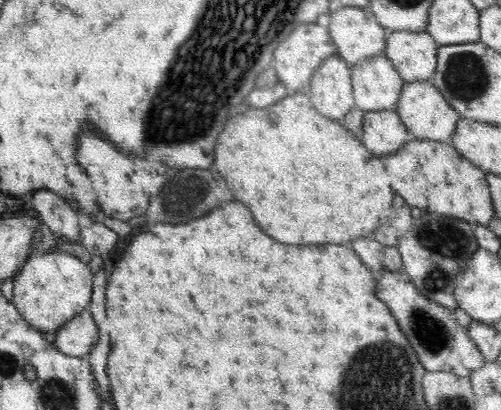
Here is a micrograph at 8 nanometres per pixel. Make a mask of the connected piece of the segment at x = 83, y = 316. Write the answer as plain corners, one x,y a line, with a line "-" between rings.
88,309
82,311
56,332
53,345
60,352
68,356
88,358
88,352
92,350
92,342
98,336
98,328
88,312

